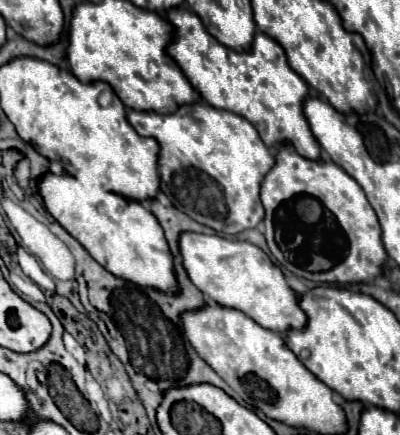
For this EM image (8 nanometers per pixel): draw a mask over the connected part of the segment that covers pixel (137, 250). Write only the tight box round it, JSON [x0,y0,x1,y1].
[36,171,176,293]

